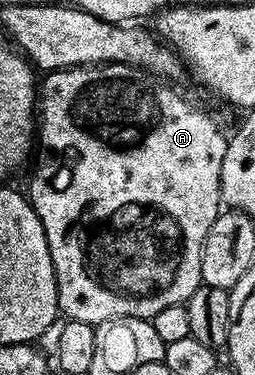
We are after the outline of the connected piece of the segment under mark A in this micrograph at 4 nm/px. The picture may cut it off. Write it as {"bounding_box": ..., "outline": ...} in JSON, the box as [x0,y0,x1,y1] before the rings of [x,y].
{"bounding_box":[27,65,227,326],"outline":[[[82,65],[76,69],[54,69],[44,74],[43,80],[39,85],[39,120],[35,125],[35,141],[40,148],[36,150],[35,161],[37,157],[37,166],[33,169],[33,174],[29,177],[29,189],[27,196],[29,204],[33,206],[35,215],[39,215],[39,223],[43,223],[43,231],[47,235],[47,247],[51,251],[51,263],[55,271],[57,280],[57,307],[58,310],[70,321],[82,321],[97,326],[104,321],[111,319],[123,319],[124,317],[144,317],[151,319],[163,311],[163,307],[175,307],[184,305],[189,296],[203,283],[201,280],[201,260],[203,259],[203,247],[211,227],[215,223],[218,213],[222,212],[223,202],[221,199],[221,172],[223,171],[223,157],[227,155],[227,133],[217,126],[217,121],[205,109],[200,109],[193,101],[188,101],[177,89],[172,89],[168,80],[160,77],[154,77],[153,74],[145,72],[143,69],[137,69],[134,65]]]}

